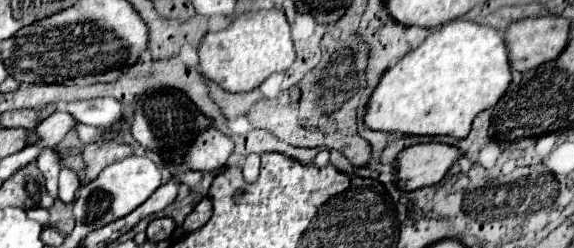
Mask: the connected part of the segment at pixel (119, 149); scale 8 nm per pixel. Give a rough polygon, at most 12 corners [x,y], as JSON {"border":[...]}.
{"border":[[116,140],[82,150],[88,180],[122,158],[132,146]]}

